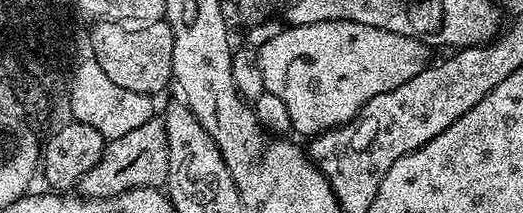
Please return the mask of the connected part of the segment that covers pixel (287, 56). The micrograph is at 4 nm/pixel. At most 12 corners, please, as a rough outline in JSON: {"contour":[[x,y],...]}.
{"contour":[[337,20],[257,49],[305,138],[427,66],[410,36]]}

